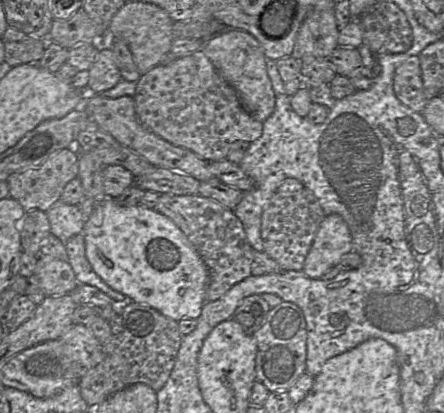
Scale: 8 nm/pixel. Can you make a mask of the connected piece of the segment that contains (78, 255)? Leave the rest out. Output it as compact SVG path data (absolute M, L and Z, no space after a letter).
M82 233L71 237L65 243L65 250L67 253L67 261L70 264L78 283L96 287L108 297L120 303L122 309L133 302L129 297L110 288L93 271L85 256L85 243Z

